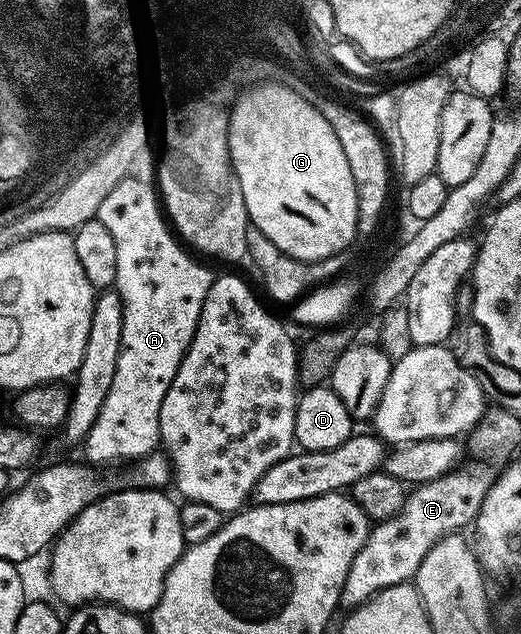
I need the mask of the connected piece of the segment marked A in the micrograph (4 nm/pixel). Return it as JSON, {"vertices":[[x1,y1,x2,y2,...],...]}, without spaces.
{"vertices":[[127,174,100,203,95,217,107,226,107,230,111,230,111,238,115,238,115,290,121,295,123,306,123,346,119,350,119,366,115,366,115,378,103,402,103,410,99,410,99,418,95,418,95,426,87,434,83,445,84,459,93,466,124,465,158,451,161,442,159,410,191,346,207,290,215,279,214,273,209,273,195,257,184,252,186,249,182,241,171,231,163,215,158,189,150,181,149,184,145,180,136,180,133,174]]}

